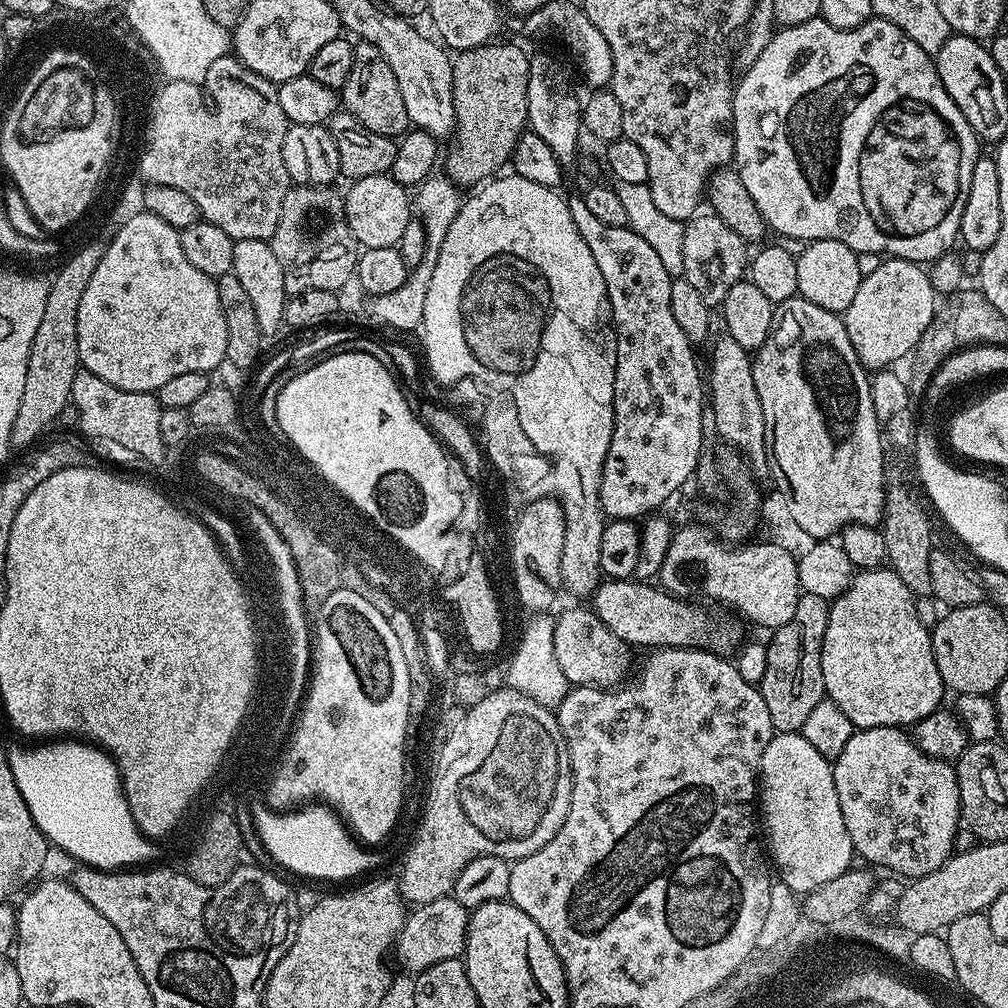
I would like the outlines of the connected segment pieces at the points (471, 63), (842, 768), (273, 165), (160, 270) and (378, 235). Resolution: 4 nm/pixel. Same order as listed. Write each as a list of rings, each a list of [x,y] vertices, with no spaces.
[[[489,42],[466,50],[459,53],[452,61],[454,110],[457,122],[454,139],[451,141],[452,149],[449,152],[447,149],[442,160],[442,168],[448,179],[454,181],[457,186],[465,186],[464,184],[480,186],[493,179],[501,171],[499,168],[503,164],[505,167],[511,161],[512,151],[520,141],[521,134],[529,127],[527,110],[529,53],[524,53],[516,44],[496,43]]]
[[[903,727],[861,728],[853,731],[850,742],[846,742],[845,748],[842,749],[842,754],[836,756],[832,764],[832,773],[834,774],[834,790],[838,790],[838,806],[842,806],[842,822],[846,822],[846,830],[850,834],[852,851],[859,859],[861,856],[862,859],[869,860],[869,862],[864,861],[869,865],[877,864],[880,868],[889,868],[892,871],[889,873],[895,874],[897,877],[905,878],[904,876],[908,876],[907,878],[915,878],[926,874],[934,874],[934,870],[938,870],[947,862],[949,856],[953,855],[954,838],[962,827],[956,769],[949,761],[930,758],[926,755]]]
[[[229,54],[218,58],[210,70],[206,70],[206,78],[199,84],[191,84],[185,80],[168,80],[160,88],[160,93],[151,98],[150,107],[146,112],[146,126],[148,133],[142,136],[142,142],[147,146],[148,153],[144,156],[144,172],[154,180],[163,181],[165,184],[175,184],[177,190],[188,195],[198,206],[201,217],[208,220],[214,226],[226,230],[234,241],[245,240],[246,238],[258,238],[259,240],[271,241],[274,230],[278,230],[278,217],[282,215],[282,202],[286,198],[288,189],[293,187],[290,174],[286,174],[286,162],[282,162],[282,138],[286,138],[288,119],[282,114],[282,102],[278,102],[278,87],[271,80],[262,78],[262,74],[254,74],[254,70],[237,60],[235,55]]]
[[[134,214],[131,219],[131,224],[120,232],[116,243],[109,248],[108,255],[104,257],[103,264],[100,264],[94,274],[90,274],[90,283],[86,285],[86,290],[82,294],[82,302],[78,306],[78,354],[80,355],[80,367],[83,371],[90,374],[98,374],[98,378],[102,378],[105,382],[110,382],[110,386],[118,386],[118,390],[134,390],[135,392],[150,392],[156,393],[161,386],[165,384],[170,378],[175,378],[177,374],[190,374],[191,372],[206,372],[209,374],[215,373],[218,366],[217,361],[220,360],[221,352],[224,350],[224,338],[226,336],[226,318],[222,318],[222,302],[218,302],[218,290],[216,289],[216,281],[211,276],[202,274],[202,270],[196,269],[194,265],[186,259],[186,254],[182,250],[182,242],[180,241],[180,233],[174,226],[170,226],[162,218],[152,219],[149,216]]]
[[[388,174],[370,175],[353,181],[345,191],[344,213],[351,232],[363,248],[393,248],[402,238],[403,228],[412,218],[412,200],[407,187]]]

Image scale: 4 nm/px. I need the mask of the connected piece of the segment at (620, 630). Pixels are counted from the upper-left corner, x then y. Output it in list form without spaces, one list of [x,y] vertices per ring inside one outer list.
[[[635,578],[627,580],[605,579],[590,597],[590,607],[596,613],[596,617],[604,623],[606,630],[610,630],[610,634],[622,638],[622,642],[626,642],[633,649],[702,648],[705,652],[715,652],[718,656],[727,657],[732,654],[728,652],[734,651],[740,644],[740,632],[736,629],[737,617],[724,610],[716,610],[720,611],[716,613],[703,612],[696,604],[699,603],[673,596],[671,592],[664,591],[655,583]]]

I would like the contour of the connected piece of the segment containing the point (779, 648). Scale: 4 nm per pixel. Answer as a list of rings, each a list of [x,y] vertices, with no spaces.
[[[804,592],[798,598],[794,618],[771,633],[772,641],[764,656],[764,673],[758,679],[758,687],[777,733],[800,732],[810,710],[826,699],[822,678],[822,642],[829,607],[829,601],[818,598],[818,594]]]

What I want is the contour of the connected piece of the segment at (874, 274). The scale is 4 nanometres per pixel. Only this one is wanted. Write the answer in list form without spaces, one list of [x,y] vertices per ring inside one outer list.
[[[887,257],[877,264],[880,265],[865,273],[853,301],[842,314],[851,345],[858,354],[860,364],[868,370],[882,370],[894,365],[892,363],[902,356],[907,357],[921,340],[938,306],[938,298],[931,284],[930,275],[917,261]]]

